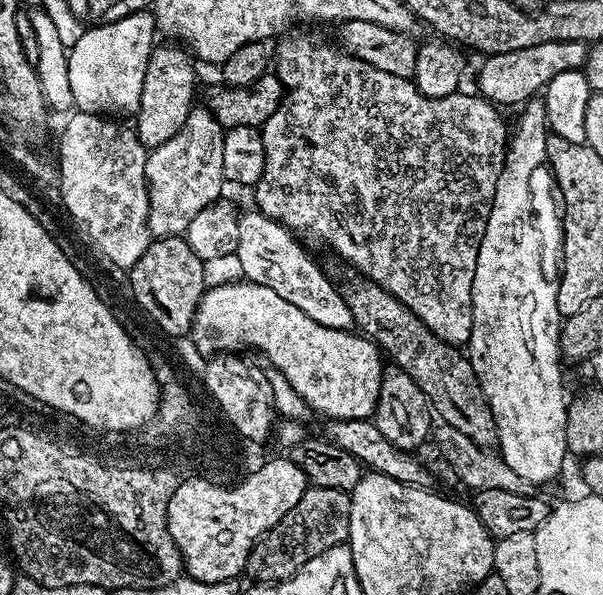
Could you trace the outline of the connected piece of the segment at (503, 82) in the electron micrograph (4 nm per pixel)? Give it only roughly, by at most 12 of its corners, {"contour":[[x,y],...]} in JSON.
{"contour":[[582,42],[489,55],[477,92],[523,104],[558,72],[581,70]]}

